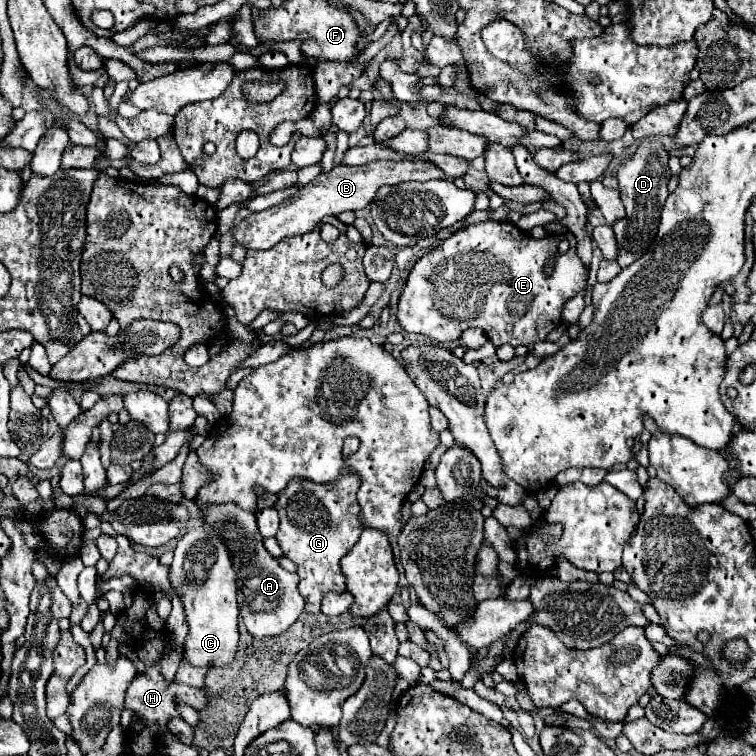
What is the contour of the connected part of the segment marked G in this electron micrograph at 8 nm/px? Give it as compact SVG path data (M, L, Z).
M349 467L341 469L341 475L333 483L309 483L305 479L293 479L285 491L277 493L275 509L279 513L279 533L277 541L281 549L285 551L285 557L289 557L297 565L297 575L299 575L299 593L305 597L305 611L309 613L319 613L321 611L321 599L327 591L345 591L345 577L341 575L341 557L357 543L363 527L359 523L359 503L357 503L357 491L359 491L359 475L355 471L349 471Z

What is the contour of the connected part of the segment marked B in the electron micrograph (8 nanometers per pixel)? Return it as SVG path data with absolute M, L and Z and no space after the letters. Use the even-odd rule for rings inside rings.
M371 161L361 167L341 165L333 167L329 173L317 175L307 187L299 189L293 197L285 199L281 205L275 205L271 209L265 209L261 213L251 213L239 221L239 225L233 227L233 243L241 245L245 249L265 251L275 247L281 239L293 237L293 235L305 235L313 231L323 217L327 215L339 215L343 211L359 211L367 207L383 185L397 185L405 181L429 181L429 179L445 179L443 171L433 167L433 163L421 163L421 161Z

